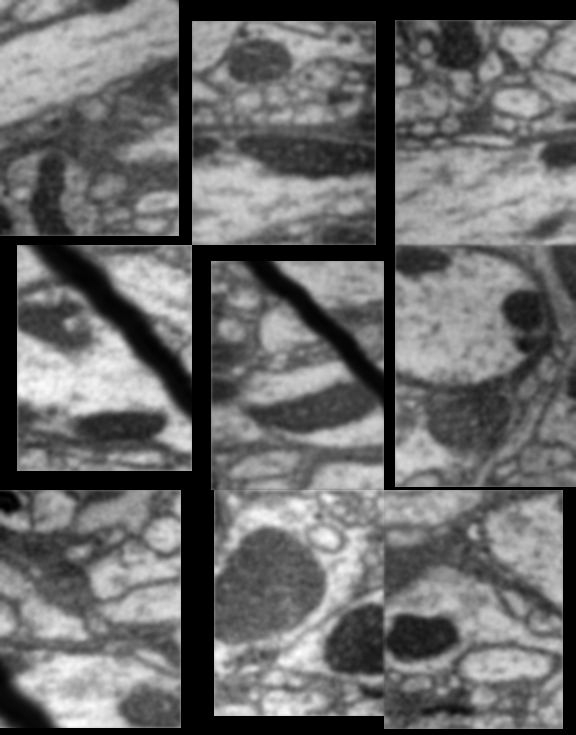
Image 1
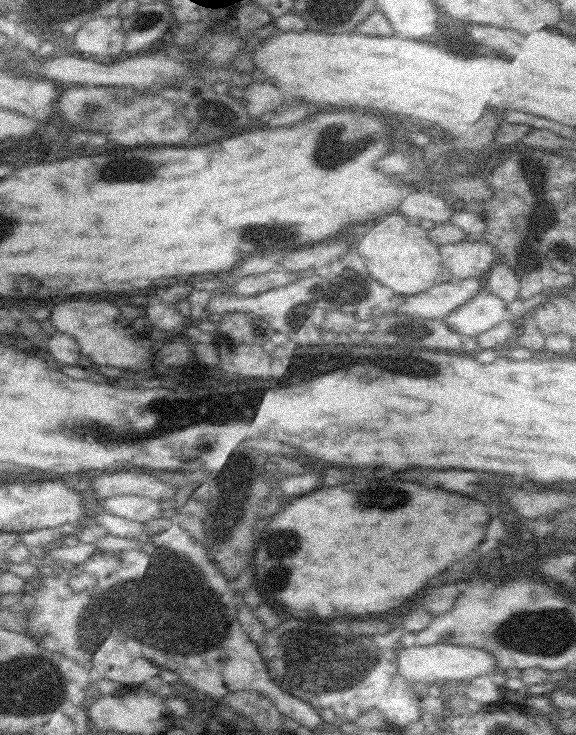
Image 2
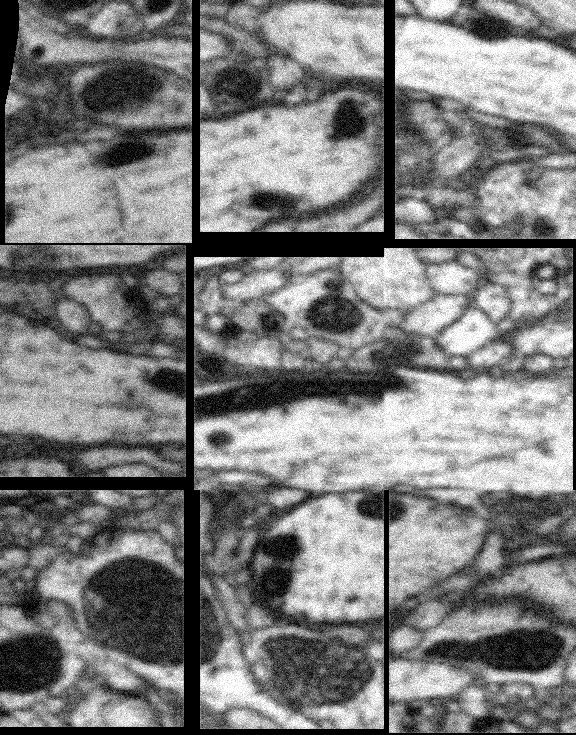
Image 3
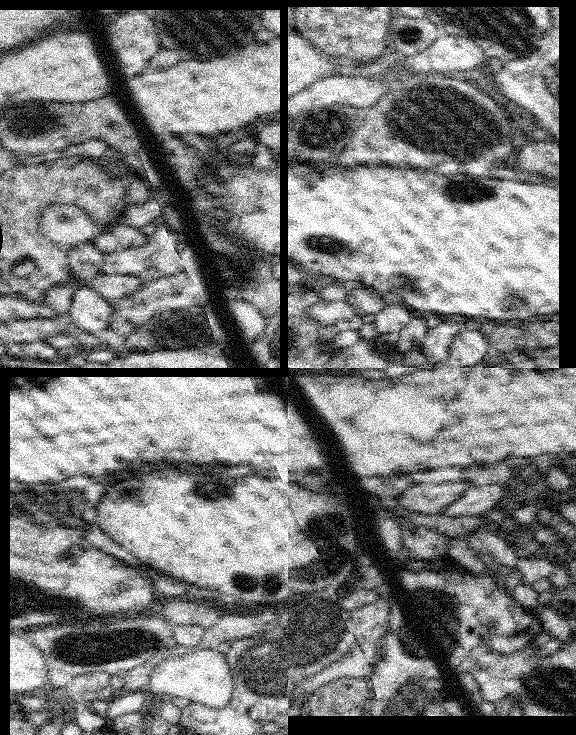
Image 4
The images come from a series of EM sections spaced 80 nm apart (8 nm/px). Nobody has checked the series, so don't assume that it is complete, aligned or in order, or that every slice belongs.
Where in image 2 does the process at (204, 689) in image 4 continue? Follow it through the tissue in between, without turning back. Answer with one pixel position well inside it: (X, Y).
(417, 665)

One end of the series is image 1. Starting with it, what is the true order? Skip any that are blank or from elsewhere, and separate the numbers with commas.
1, 2, 3, 4

